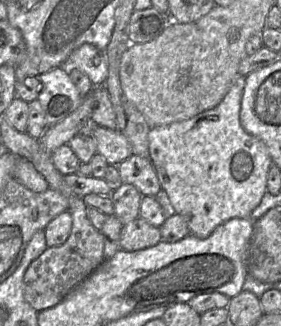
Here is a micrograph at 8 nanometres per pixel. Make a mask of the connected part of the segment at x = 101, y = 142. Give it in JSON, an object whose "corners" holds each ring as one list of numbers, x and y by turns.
{"corners":[[95,126,91,134,96,141,97,153,102,155,109,165,119,165,133,154,129,141,118,129]]}

